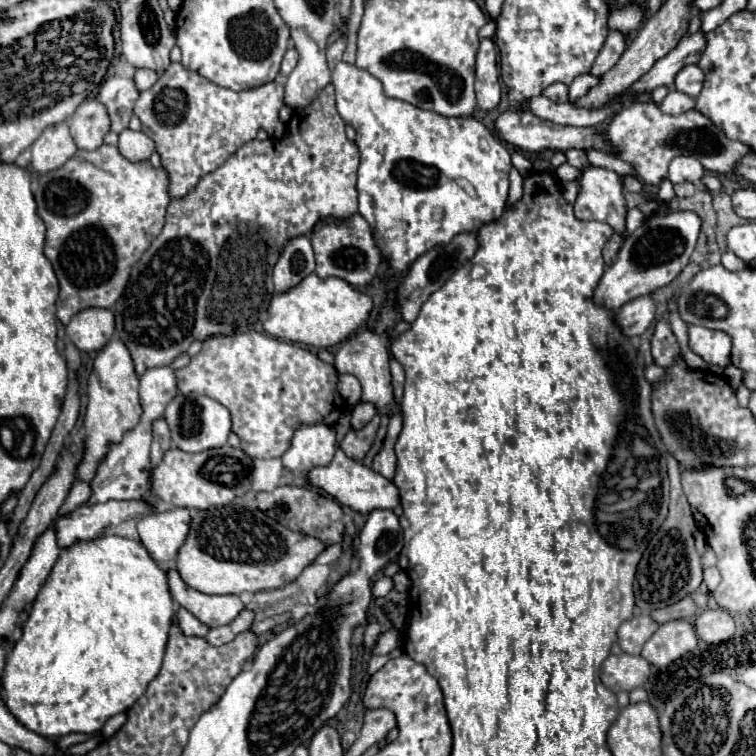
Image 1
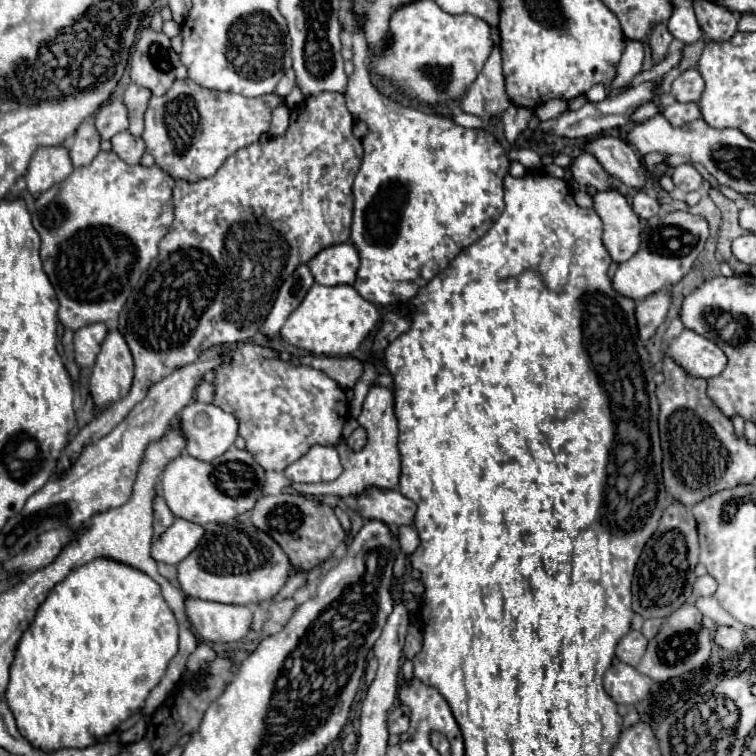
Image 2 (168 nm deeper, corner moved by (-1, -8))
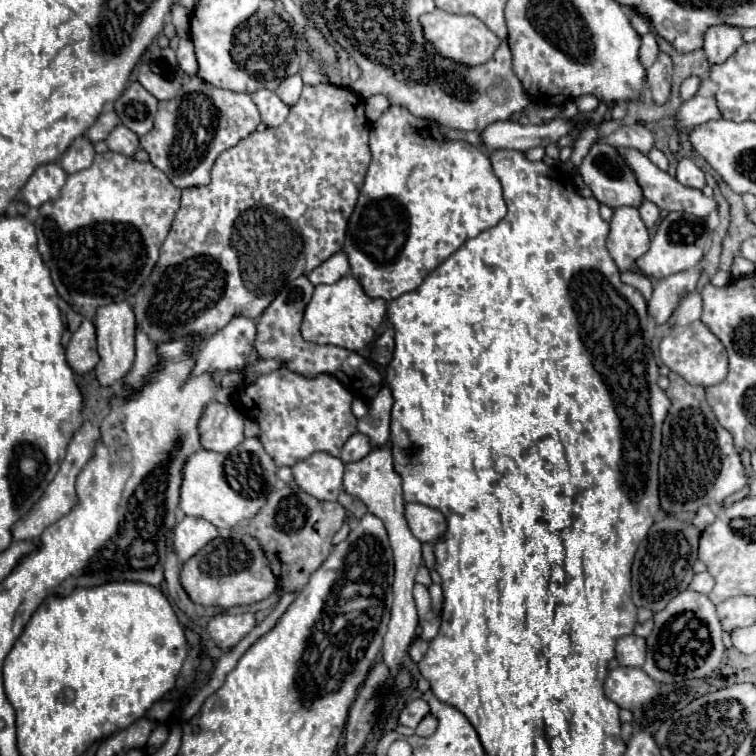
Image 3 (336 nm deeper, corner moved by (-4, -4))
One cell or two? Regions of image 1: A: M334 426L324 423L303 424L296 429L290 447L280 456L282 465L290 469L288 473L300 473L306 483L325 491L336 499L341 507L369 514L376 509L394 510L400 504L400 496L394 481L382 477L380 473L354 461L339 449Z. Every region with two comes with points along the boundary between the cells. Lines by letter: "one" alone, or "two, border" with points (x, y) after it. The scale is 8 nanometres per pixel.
A: two, border (337, 446), (333, 456), (327, 463), (314, 466), (302, 475)

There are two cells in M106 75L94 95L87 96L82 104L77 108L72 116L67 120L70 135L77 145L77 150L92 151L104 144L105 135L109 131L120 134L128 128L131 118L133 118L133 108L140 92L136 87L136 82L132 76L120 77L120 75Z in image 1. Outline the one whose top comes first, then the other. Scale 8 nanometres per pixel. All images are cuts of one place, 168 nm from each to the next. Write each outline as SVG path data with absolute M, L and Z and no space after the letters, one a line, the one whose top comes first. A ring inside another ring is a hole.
M111 74L106 75L95 94L108 110L111 131L120 134L128 128L130 119L134 117L133 108L140 92L132 76L110 76Z
M96 94L87 96L67 120L70 135L77 150L92 151L104 144L105 135L111 131L111 120L106 106Z

